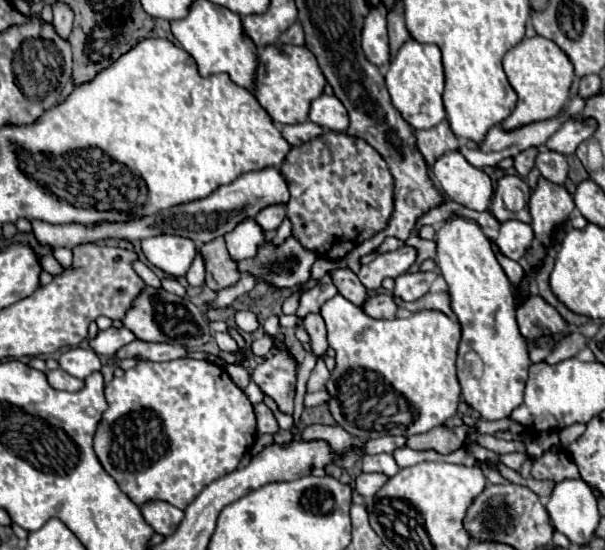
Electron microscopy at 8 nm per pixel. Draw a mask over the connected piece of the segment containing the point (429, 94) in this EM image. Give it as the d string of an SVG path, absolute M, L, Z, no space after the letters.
M409 39L393 57L385 81L393 105L413 129L431 129L445 119L445 109L441 103L445 79L443 79L441 51L437 45L423 45L417 43L415 39Z

